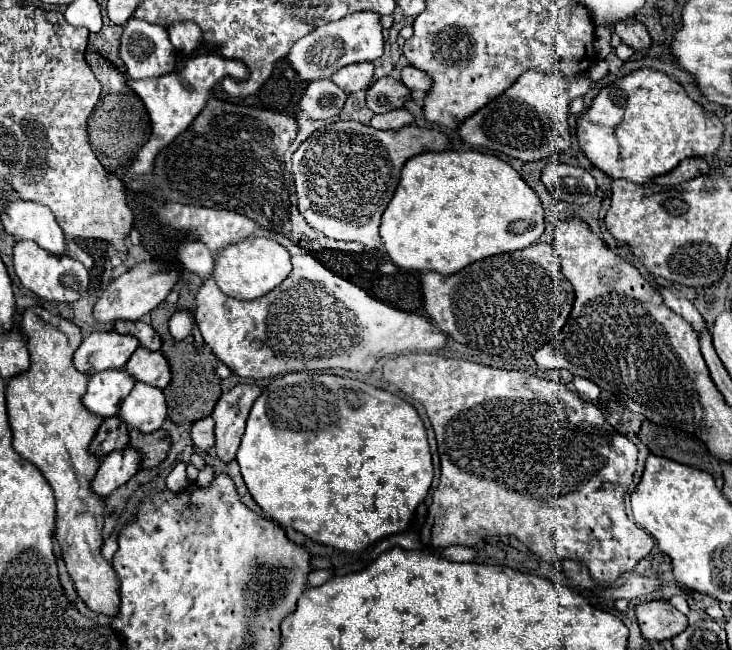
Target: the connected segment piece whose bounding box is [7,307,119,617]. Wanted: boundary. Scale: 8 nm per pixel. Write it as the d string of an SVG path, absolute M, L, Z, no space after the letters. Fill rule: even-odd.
M29 307L21 315L21 327L27 335L27 347L31 355L31 369L13 377L7 383L7 409L9 409L9 423L13 429L13 449L27 461L31 461L47 479L55 493L57 501L57 543L61 545L61 555L67 565L67 571L75 583L77 595L85 601L85 605L101 615L115 617L119 609L119 581L113 573L109 561L101 555L103 547L103 519L105 519L105 499L91 489L91 481L99 469L99 457L89 453L89 445L103 421L103 417L93 417L87 413L85 405L81 405L81 397L85 395L87 381L85 373L77 371L73 365L73 353L81 345L83 335L81 329L47 311L45 307Z

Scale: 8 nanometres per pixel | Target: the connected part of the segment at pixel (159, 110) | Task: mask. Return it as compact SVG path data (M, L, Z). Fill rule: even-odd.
M197 55L197 57L191 57L181 71L173 71L173 73L157 77L157 79L127 81L129 87L135 89L135 93L145 101L145 107L147 107L149 117L151 117L151 137L143 145L139 155L135 157L137 161L133 161L133 167L129 169L131 175L149 173L157 153L191 125L193 117L197 117L197 113L205 107L205 103L211 95L211 87L223 75L227 75L227 69L245 69L245 65L239 61L223 59L219 55Z

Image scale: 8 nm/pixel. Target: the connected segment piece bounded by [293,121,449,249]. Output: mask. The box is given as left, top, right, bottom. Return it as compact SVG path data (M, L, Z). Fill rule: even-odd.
M337 121L325 125L305 139L293 153L299 213L313 229L331 239L357 241L369 249L379 249L381 215L395 193L403 163L425 151L445 151L447 143L449 141L441 131L417 125L399 131L377 131L359 121ZM297 173L301 175L297 177ZM307 181L313 183L313 189Z

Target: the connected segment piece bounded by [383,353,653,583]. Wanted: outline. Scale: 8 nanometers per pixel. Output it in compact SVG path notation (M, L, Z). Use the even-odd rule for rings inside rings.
M409 353L407 355L397 355L391 357L383 365L383 377L397 385L405 395L417 399L427 415L429 421L435 429L437 435L437 445L439 445L439 455L441 455L441 481L439 487L433 491L433 503L429 507L429 517L425 521L425 527L421 531L421 541L427 547L433 549L445 549L449 545L463 545L463 547L473 547L481 543L487 535L513 535L521 543L527 545L531 553L545 561L557 561L563 557L577 559L581 565L589 569L595 581L599 583L615 583L623 573L633 571L635 565L647 557L647 553L653 549L653 537L639 529L633 521L629 521L625 513L625 493L631 485L635 467L637 467L637 447L631 439L615 431L603 413L589 401L581 399L575 391L567 389L565 383L553 381L553 379L541 379L535 375L529 375L525 371L507 371L507 369L497 369L497 367L487 367L479 365L473 361L465 359L451 359L451 357L441 357L435 353Z

